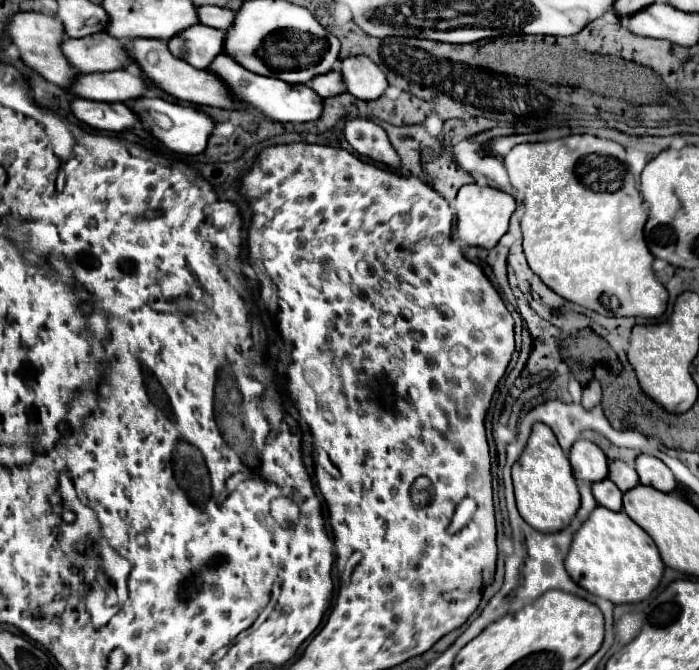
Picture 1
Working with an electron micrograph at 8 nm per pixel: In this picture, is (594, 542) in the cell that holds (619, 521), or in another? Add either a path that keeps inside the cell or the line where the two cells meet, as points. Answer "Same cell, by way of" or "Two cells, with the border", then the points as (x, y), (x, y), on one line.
Same cell, by way of (613, 531)

